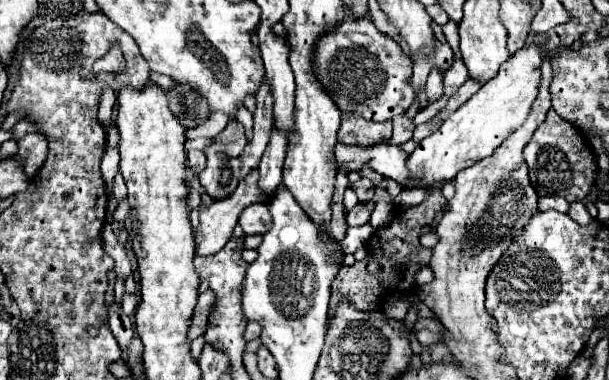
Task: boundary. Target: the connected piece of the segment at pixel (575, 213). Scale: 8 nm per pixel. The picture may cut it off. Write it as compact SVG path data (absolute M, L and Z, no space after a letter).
M581 201L571 203L571 207L569 207L567 215L569 215L573 221L577 221L579 225L587 225L587 223L591 223L591 221L593 221L593 217L587 213L587 209L585 209L585 205L583 205Z

